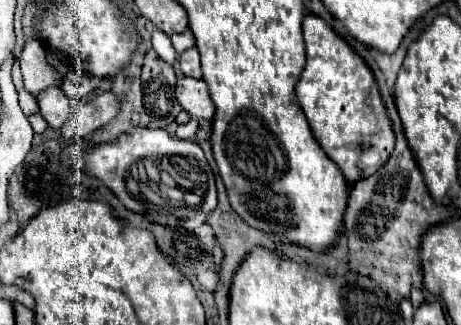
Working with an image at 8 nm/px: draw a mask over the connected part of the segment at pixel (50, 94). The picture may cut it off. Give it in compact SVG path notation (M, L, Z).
M59 86L43 90L37 96L37 100L39 100L39 108L41 108L39 112L51 128L61 128L73 112L73 106L71 106L69 98L63 94L63 90Z

